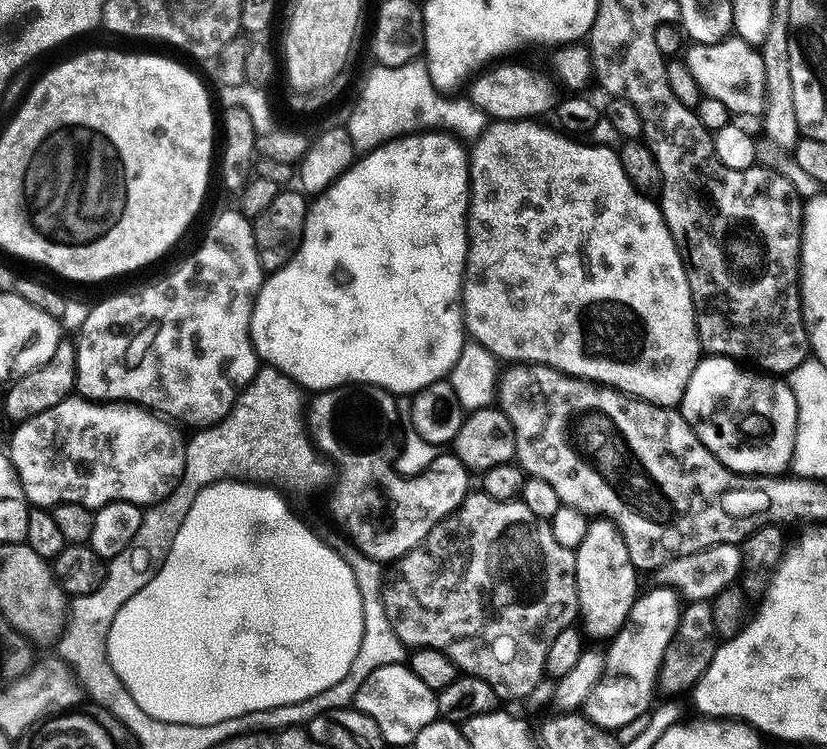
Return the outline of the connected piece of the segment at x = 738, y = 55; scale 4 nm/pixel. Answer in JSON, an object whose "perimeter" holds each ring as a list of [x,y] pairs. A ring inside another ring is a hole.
{"perimeter":[[[732,34],[717,44],[692,44],[686,52],[686,64],[693,80],[705,97],[719,100],[737,116],[756,116],[765,113],[768,106],[765,70],[768,67],[758,48],[742,36]]]}

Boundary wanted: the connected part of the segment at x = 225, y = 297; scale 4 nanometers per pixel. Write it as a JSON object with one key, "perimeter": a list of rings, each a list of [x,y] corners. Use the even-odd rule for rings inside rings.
{"perimeter":[[[227,208],[224,211],[224,214],[218,221],[215,221],[214,224],[207,227],[205,231],[205,238],[202,244],[199,246],[198,250],[186,261],[184,261],[172,274],[168,275],[166,278],[154,283],[148,284],[145,288],[140,288],[137,292],[120,292],[110,298],[104,299],[102,302],[98,303],[86,316],[80,326],[80,332],[78,334],[78,338],[76,337],[76,386],[75,391],[83,398],[87,398],[87,400],[103,402],[103,403],[135,403],[139,404],[141,407],[146,402],[154,402],[154,412],[157,415],[162,416],[165,410],[182,410],[182,416],[184,416],[184,424],[187,424],[189,420],[196,420],[196,424],[198,422],[202,422],[202,420],[210,420],[210,418],[215,418],[215,420],[219,421],[222,417],[227,416],[230,409],[235,404],[235,400],[237,400],[239,393],[241,390],[246,387],[251,381],[254,380],[254,376],[259,370],[260,367],[260,359],[256,354],[255,344],[252,341],[252,333],[251,333],[251,325],[252,325],[252,314],[253,314],[253,306],[256,301],[256,295],[260,292],[260,289],[263,288],[264,281],[264,271],[261,266],[261,262],[259,260],[258,248],[257,244],[255,244],[255,234],[254,234],[254,226],[253,221],[244,215],[239,209],[236,208]]]}

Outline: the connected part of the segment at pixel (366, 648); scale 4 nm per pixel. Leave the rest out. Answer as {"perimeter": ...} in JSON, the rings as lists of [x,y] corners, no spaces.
{"perimeter":[[[359,555],[357,559],[356,571],[359,590],[363,598],[365,632],[363,633],[360,650],[347,677],[334,685],[334,687],[331,687],[328,696],[320,695],[320,710],[323,714],[328,714],[324,708],[324,704],[332,704],[336,710],[341,708],[340,700],[344,700],[344,703],[350,706],[354,701],[355,692],[362,686],[364,680],[368,678],[371,672],[384,665],[399,663],[402,658],[401,655],[405,655],[406,652],[404,645],[398,639],[397,635],[394,634],[392,623],[389,620],[388,614],[385,612],[385,606],[376,608],[376,612],[372,612],[372,600],[376,600],[376,604],[379,604],[383,600],[383,588],[386,583],[385,575],[384,573],[382,574],[382,570],[384,570],[383,563],[363,555]]]}

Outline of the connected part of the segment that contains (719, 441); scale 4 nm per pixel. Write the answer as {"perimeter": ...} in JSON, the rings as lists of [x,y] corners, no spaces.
{"perimeter":[[[701,358],[697,368],[690,376],[688,389],[678,405],[678,411],[684,421],[695,427],[696,436],[704,445],[712,449],[712,453],[720,457],[720,461],[728,466],[731,472],[739,472],[745,476],[779,477],[789,471],[793,452],[793,431],[796,422],[796,404],[787,383],[775,384],[768,374],[752,376],[748,368],[736,368],[735,359]]]}

